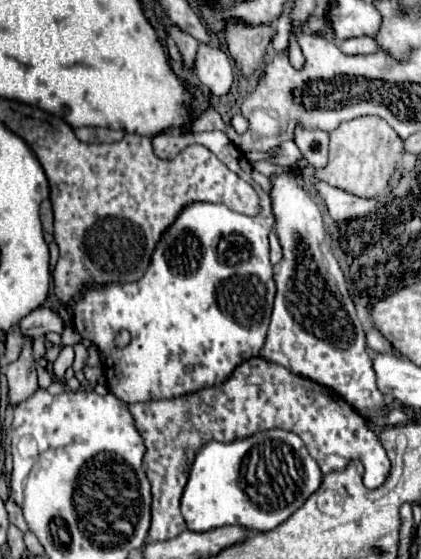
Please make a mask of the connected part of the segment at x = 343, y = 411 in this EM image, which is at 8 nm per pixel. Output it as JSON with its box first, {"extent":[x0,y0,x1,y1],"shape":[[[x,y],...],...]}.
{"extent":[130,357,390,543],"shape":[[[252,357],[238,365],[220,387],[176,399],[134,403],[130,405],[130,413],[146,443],[144,463],[152,485],[152,525],[146,543],[172,539],[186,531],[180,501],[190,465],[206,441],[234,441],[278,427],[300,435],[324,475],[342,471],[352,461],[360,461],[364,465],[364,485],[378,489],[386,481],[386,473],[390,473],[390,459],[378,433],[350,403],[328,387],[294,375],[286,367],[262,357]]]}

